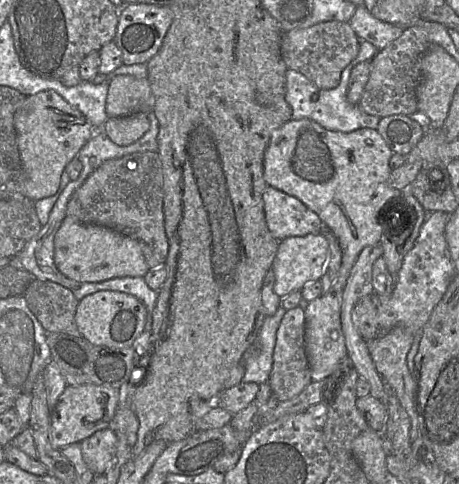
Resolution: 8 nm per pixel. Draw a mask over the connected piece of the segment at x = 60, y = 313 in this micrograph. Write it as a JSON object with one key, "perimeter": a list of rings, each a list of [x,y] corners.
{"perimeter":[[[34,278],[23,295],[28,308],[47,333],[64,332],[81,337],[75,320],[79,300],[70,289]]]}

